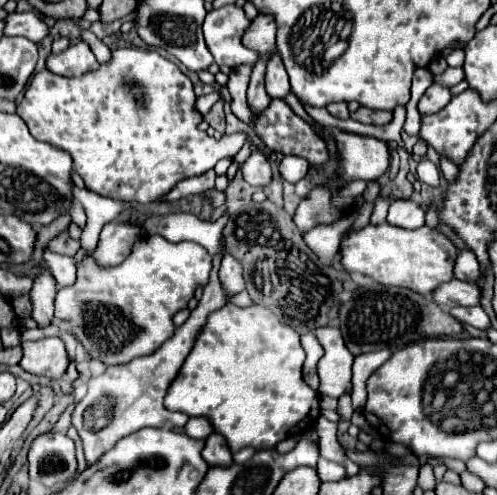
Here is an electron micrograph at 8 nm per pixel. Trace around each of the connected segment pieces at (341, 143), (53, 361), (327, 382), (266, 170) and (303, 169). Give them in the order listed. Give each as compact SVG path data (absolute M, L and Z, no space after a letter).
M324 128L322 138L334 138L342 156L340 174L344 180L376 180L388 168L388 146L378 138L346 134L336 128Z
M58 336L36 340L36 342L26 340L22 342L22 350L24 350L24 356L20 360L20 366L30 374L38 374L54 382L54 380L60 380L68 368L64 342Z
M318 328L316 338L324 348L324 356L317 364L317 373L320 376L318 392L332 398L340 398L352 390L350 366L354 356L348 352L338 328Z
M258 150L246 158L246 162L240 166L240 172L252 186L266 186L270 182L270 162Z
M284 156L280 166L280 178L286 182L298 182L308 174L308 162L298 156Z

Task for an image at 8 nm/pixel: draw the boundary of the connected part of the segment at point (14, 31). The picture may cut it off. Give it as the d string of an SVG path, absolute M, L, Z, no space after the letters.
M30 10L30 12L14 12L14 14L8 14L4 18L4 36L24 36L32 42L40 42L46 34L48 34L48 28L44 24L44 16Z

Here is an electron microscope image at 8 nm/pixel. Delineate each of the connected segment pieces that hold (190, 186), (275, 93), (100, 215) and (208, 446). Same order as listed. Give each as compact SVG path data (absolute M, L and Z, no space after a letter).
M208 172L208 174L198 176L198 178L196 176L185 178L182 182L178 182L170 192L166 192L166 196L162 200L180 200L180 198L186 198L186 196L192 196L192 194L202 194L206 190L212 190L214 178L216 178L214 172Z
M272 56L266 70L266 92L270 98L284 100L290 94L290 82L280 56Z
M72 186L72 194L74 198L84 206L86 214L88 214L88 222L82 230L80 242L86 250L94 250L98 244L98 234L102 230L104 224L116 220L122 212L126 210L136 210L138 204L136 202L122 202L122 200L112 200L112 198L104 198L98 196L90 190L80 190L78 186Z
M210 434L202 448L202 458L210 466L228 466L232 462L232 454L230 454L230 448L228 448L224 436Z

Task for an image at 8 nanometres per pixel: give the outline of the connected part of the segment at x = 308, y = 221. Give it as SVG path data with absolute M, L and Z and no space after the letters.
M316 188L310 192L306 200L300 202L294 216L294 224L300 228L300 232L306 232L318 224L330 224L336 220L336 210L330 206L332 192L334 190L330 188Z

